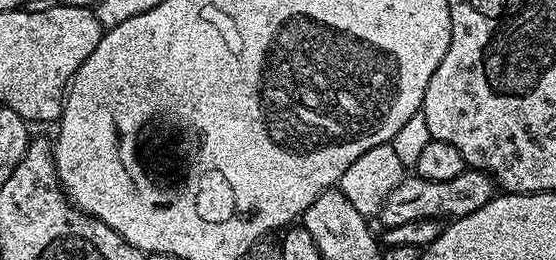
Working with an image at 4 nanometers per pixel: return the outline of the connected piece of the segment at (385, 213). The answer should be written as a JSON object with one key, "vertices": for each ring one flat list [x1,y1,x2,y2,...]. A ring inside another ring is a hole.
{"vertices":[[466,169,451,181,430,181,419,177,404,177,386,197,378,212,381,228,406,225,406,221,419,219,451,220,453,217,469,215,486,205,498,191,495,179,486,171]]}

